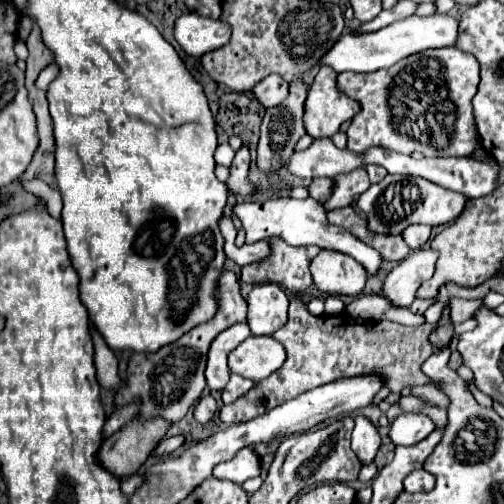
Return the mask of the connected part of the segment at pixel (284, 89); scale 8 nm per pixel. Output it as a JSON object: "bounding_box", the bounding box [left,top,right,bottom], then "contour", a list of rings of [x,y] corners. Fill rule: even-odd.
{"bounding_box":[253,74,289,108],"contour":[[[269,74],[259,84],[255,84],[253,94],[265,108],[279,106],[289,94],[289,82],[279,74]]]}

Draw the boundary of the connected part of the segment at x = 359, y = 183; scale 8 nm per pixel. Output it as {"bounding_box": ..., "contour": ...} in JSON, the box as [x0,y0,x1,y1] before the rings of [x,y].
{"bounding_box":[325,168,369,210],"contour":[[[359,168],[359,170],[351,172],[349,176],[335,176],[333,194],[325,202],[325,210],[349,206],[355,200],[355,196],[361,194],[361,192],[365,192],[367,188],[369,188],[369,182],[367,182],[365,168]]]}

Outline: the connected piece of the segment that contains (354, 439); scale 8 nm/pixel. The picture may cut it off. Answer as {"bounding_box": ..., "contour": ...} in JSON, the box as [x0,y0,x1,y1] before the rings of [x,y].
{"bounding_box":[351,414,381,464],"contour":[[[357,414],[353,420],[355,420],[355,428],[351,434],[351,448],[363,464],[369,464],[369,462],[373,462],[377,448],[381,444],[377,426],[363,414]]]}

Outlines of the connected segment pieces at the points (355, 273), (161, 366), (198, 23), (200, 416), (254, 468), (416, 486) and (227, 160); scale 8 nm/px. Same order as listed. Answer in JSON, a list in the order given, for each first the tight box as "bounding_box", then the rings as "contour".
[{"bounding_box":[311,250,367,296],"contour":[[[327,250],[311,260],[311,276],[319,292],[337,296],[359,296],[367,280],[367,272],[359,262]]]},{"bounding_box":[115,272,247,422],"contour":[[[223,272],[219,278],[219,310],[217,314],[205,322],[199,324],[199,328],[193,328],[187,332],[187,336],[181,336],[175,344],[169,344],[161,348],[155,354],[133,354],[129,360],[129,370],[127,370],[127,386],[117,392],[115,396],[115,406],[123,406],[131,400],[141,398],[141,418],[155,418],[163,416],[171,422],[179,422],[187,410],[201,398],[203,390],[207,388],[205,384],[205,362],[207,362],[207,350],[211,340],[229,328],[235,322],[245,322],[247,316],[247,306],[241,296],[241,284],[235,272]]]},{"bounding_box":[175,12,231,56],"contour":[[[189,12],[177,18],[175,38],[189,56],[203,56],[231,40],[231,26],[223,20],[213,20]]]},{"bounding_box":[195,396,217,424],"contour":[[[203,396],[199,400],[199,404],[195,406],[195,418],[201,424],[211,422],[211,418],[215,416],[215,412],[217,412],[217,404],[215,404],[215,398],[213,396]]]},{"bounding_box":[213,448,259,484],"contour":[[[241,448],[231,460],[221,462],[213,468],[213,476],[219,480],[231,480],[235,484],[241,484],[249,478],[259,476],[259,456],[251,448]]]},{"bounding_box":[403,470,435,492],"contour":[[[415,470],[403,480],[405,492],[431,492],[435,488],[435,476],[427,470]]]},{"bounding_box":[215,144,235,166],"contour":[[[219,144],[217,152],[215,152],[215,160],[217,160],[217,164],[221,164],[221,166],[229,166],[229,164],[233,162],[233,158],[235,158],[235,150],[233,150],[229,144]]]}]

